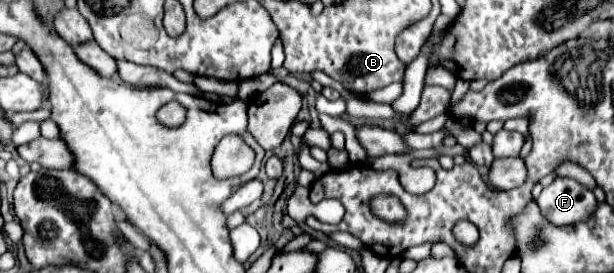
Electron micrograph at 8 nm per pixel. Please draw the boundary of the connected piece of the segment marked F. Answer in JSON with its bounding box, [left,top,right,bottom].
[537,176,597,226]

